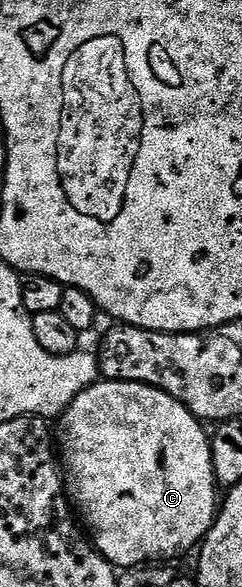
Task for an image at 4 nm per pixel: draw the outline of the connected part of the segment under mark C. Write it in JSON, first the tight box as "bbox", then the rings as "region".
{"bbox":[57,379,221,570],"region":[[[100,379],[85,391],[81,391],[77,399],[73,399],[71,406],[58,418],[57,424],[59,424],[59,429],[57,425],[57,441],[61,446],[61,465],[65,470],[65,484],[69,500],[77,510],[82,524],[89,530],[95,548],[111,565],[123,570],[135,569],[146,561],[163,561],[166,557],[177,556],[179,552],[187,553],[191,548],[194,550],[207,536],[221,505],[221,493],[219,497],[220,490],[215,480],[215,464],[211,458],[211,437],[203,430],[206,429],[204,422],[194,417],[180,401],[173,399],[165,391],[145,387],[136,381]]]}

